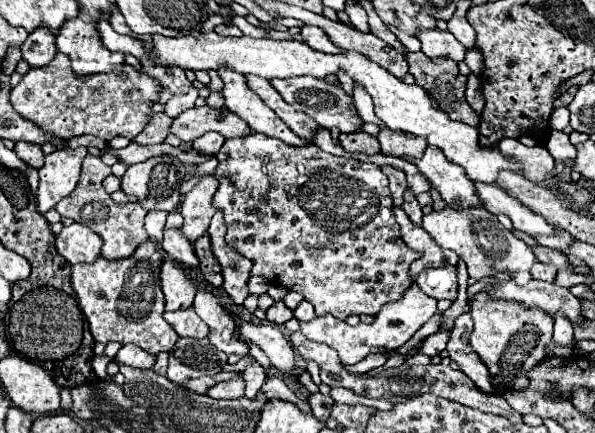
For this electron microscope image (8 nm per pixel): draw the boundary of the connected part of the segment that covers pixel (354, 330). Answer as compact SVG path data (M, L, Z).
M412 284L400 300L386 304L376 314L372 324L360 322L356 326L350 326L334 316L320 316L310 322L300 322L300 332L314 342L322 342L322 344L328 344L330 348L334 348L340 356L340 362L348 366L348 364L360 362L362 358L366 358L368 354L374 354L374 352L392 354L394 350L404 346L420 330L420 326L424 326L434 314L436 314L436 300L426 296L416 284Z

